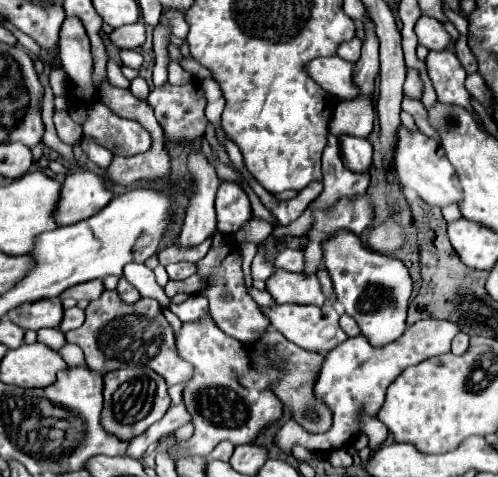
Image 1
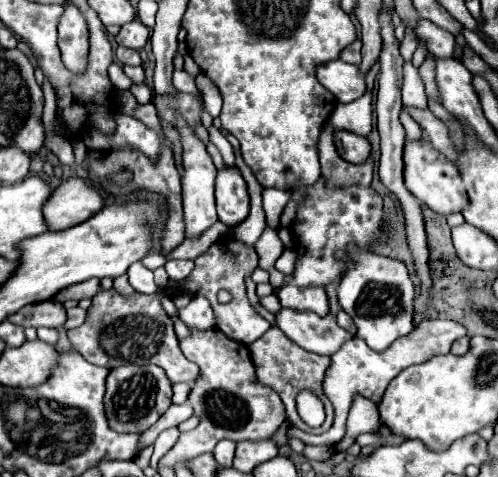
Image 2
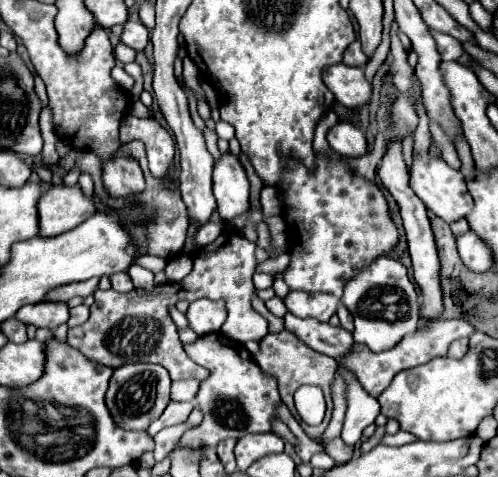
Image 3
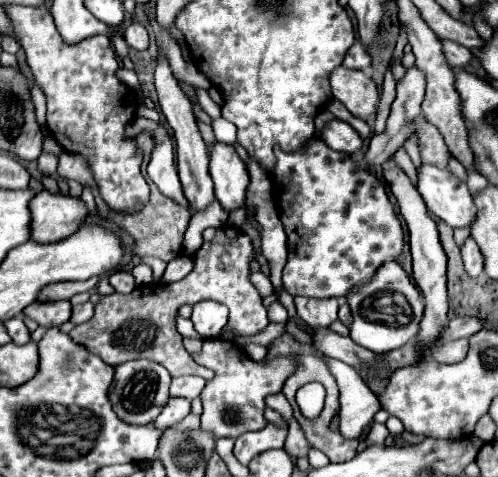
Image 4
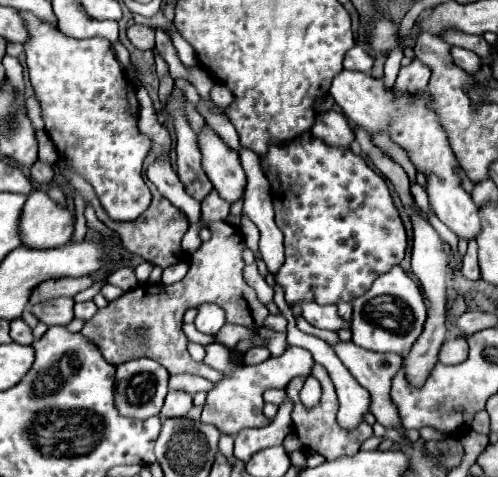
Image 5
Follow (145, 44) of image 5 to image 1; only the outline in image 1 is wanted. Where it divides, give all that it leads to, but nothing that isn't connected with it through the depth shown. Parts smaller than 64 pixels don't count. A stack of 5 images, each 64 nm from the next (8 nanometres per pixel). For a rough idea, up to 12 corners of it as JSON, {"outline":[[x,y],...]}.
{"outline":[[142,22],[110,34],[118,48],[140,48],[146,40]]}

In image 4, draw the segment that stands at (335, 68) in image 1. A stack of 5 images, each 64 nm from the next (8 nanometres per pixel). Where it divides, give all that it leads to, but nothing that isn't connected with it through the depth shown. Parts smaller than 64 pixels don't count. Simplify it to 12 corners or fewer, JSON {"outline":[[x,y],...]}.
{"outline":[[336,68],[332,96],[364,122],[378,114],[380,92],[362,70]]}

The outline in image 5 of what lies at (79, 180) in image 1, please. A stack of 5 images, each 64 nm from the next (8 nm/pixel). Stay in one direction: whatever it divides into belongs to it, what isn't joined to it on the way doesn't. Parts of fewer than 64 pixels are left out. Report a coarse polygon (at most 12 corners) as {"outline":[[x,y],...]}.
{"outline":[[34,190],[20,214],[22,246],[52,250],[74,232],[70,210]]}

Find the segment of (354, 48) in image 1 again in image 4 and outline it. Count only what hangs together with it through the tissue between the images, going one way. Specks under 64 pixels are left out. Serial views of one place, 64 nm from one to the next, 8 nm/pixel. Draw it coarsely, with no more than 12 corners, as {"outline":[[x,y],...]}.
{"outline":[[356,42],[348,50],[342,66],[368,70],[372,58]]}

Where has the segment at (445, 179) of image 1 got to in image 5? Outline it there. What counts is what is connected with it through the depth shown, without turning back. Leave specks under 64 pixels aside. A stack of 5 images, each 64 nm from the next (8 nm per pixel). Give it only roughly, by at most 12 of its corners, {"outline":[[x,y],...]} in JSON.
{"outline":[[428,178],[436,216],[464,240],[480,234],[478,208],[462,186]]}

